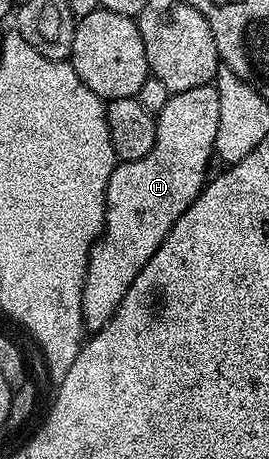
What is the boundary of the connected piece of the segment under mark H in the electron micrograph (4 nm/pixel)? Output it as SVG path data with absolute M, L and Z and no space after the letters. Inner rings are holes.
M211 83L201 85L197 89L176 91L169 101L165 101L165 109L161 109L155 120L153 149L149 149L149 153L145 153L145 157L137 161L120 162L113 169L107 186L107 212L103 233L91 248L91 256L87 262L87 279L83 283L83 318L88 332L100 331L111 320L125 293L129 293L129 285L133 285L137 273L145 269L149 257L157 253L169 229L173 229L175 222L202 193L208 178L207 166L210 165L211 159L213 163L217 121L221 121L221 97Z

